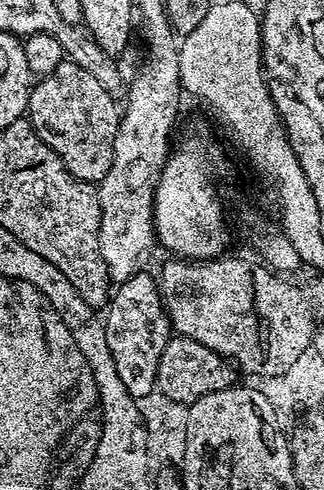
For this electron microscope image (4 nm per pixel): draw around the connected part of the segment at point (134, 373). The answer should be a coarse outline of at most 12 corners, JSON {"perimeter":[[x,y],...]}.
{"perimeter":[[133,275],[105,309],[113,367],[136,399],[156,392],[173,336],[158,280]]}

